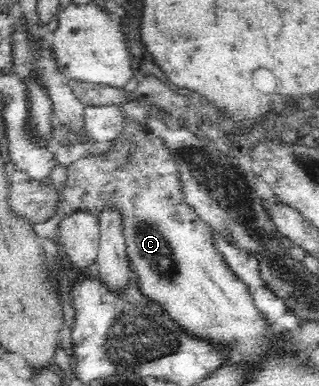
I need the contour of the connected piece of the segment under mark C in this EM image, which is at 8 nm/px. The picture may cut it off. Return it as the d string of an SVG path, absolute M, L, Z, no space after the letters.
M130 122L125 127L123 134L121 134L117 142L116 150L112 150L108 154L101 154L99 158L87 156L81 158L81 160L75 160L67 166L67 183L69 183L69 186L65 188L65 200L68 211L87 207L92 209L92 212L97 213L99 216L99 212L101 212L100 208L103 205L106 205L107 203L119 203L125 222L126 254L127 257L131 257L131 261L133 261L133 265L135 265L135 268L137 269L143 284L143 293L145 293L145 296L149 297L149 299L161 301L165 307L169 308L167 311L175 317L177 323L183 325L187 331L197 331L199 333L204 333L205 336L219 337L219 339L227 340L229 343L233 344L234 354L229 363L232 363L233 361L242 361L243 359L245 359L245 361L259 359L259 356L263 354L263 350L267 350L267 348L271 346L270 342L276 340L264 338L264 336L261 335L262 320L255 310L245 287L231 275L231 272L226 268L223 259L217 255L217 251L215 251L213 245L211 245L211 226L205 220L199 218L189 205L185 204L181 187L176 177L177 171L169 151L164 149L160 140L154 134L151 134L147 127L141 128L138 125L134 125L133 122Z

